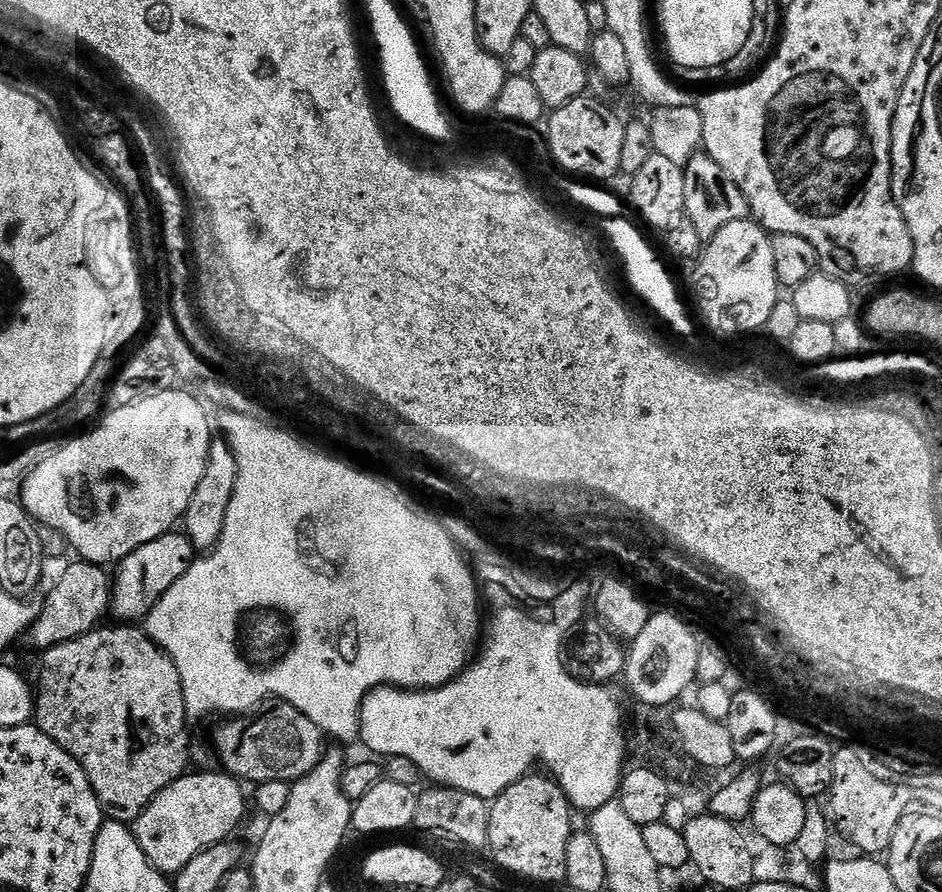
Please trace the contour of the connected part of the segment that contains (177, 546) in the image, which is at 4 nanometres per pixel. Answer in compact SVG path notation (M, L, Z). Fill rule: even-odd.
M173 530L154 542L138 546L129 556L119 561L120 573L115 573L112 585L110 616L116 622L140 622L154 610L156 603L188 570L198 557L198 550L183 531Z

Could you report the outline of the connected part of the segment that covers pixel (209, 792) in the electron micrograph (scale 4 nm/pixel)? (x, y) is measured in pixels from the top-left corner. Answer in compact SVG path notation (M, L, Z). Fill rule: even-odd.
M192 770L170 782L134 821L136 841L152 867L165 874L175 874L195 855L227 841L231 837L228 835L244 820L244 792L240 788L243 788L241 781L223 770Z

